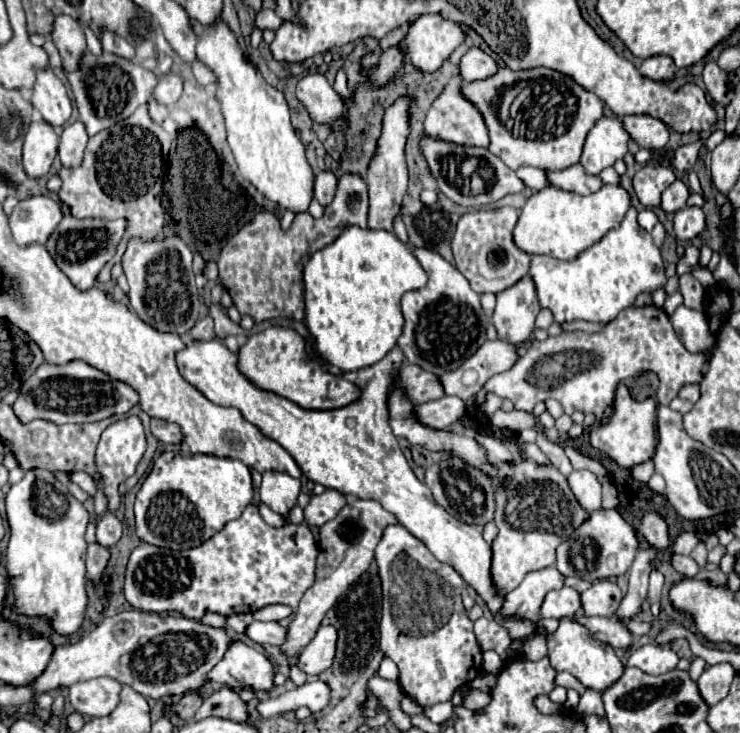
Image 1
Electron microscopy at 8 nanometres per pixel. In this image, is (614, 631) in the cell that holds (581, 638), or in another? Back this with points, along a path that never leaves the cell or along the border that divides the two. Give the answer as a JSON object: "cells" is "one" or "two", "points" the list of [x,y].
{"cells":"two","points":[[577,617],[580,624],[584,624],[594,638],[604,642],[604,644],[609,644],[615,649]]}

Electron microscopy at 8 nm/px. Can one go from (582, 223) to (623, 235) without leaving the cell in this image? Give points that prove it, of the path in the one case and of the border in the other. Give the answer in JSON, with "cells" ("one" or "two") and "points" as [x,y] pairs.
{"cells":"two","points":[[531,257],[533,255],[548,255],[558,260],[575,260],[584,250],[591,248],[596,242],[599,242],[610,230],[618,228],[631,205]]}

